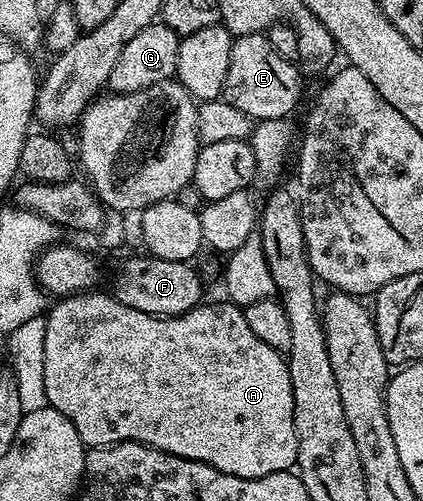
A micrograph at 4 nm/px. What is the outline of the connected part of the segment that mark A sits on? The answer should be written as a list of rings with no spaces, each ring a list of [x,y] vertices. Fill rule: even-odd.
[[[81,292],[61,297],[56,307],[47,311],[46,324],[46,400],[78,432],[85,447],[113,446],[119,442],[141,442],[153,446],[167,454],[173,454],[186,460],[198,460],[202,464],[210,464],[230,476],[239,478],[261,478],[274,472],[292,470],[297,465],[298,436],[294,428],[294,388],[290,384],[290,372],[285,355],[281,351],[270,348],[263,340],[258,340],[246,324],[246,316],[241,307],[231,301],[201,304],[188,310],[185,314],[177,314],[170,318],[162,318],[159,314],[138,312],[138,308],[130,308],[122,304],[111,293]]]

